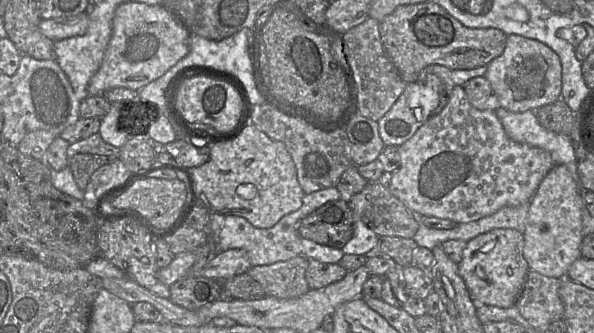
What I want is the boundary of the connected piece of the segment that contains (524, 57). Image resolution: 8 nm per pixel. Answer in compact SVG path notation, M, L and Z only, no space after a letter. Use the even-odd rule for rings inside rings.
M508 35L502 55L487 65L484 75L499 97L500 107L512 112L537 110L562 98L562 66L546 44L521 35Z

